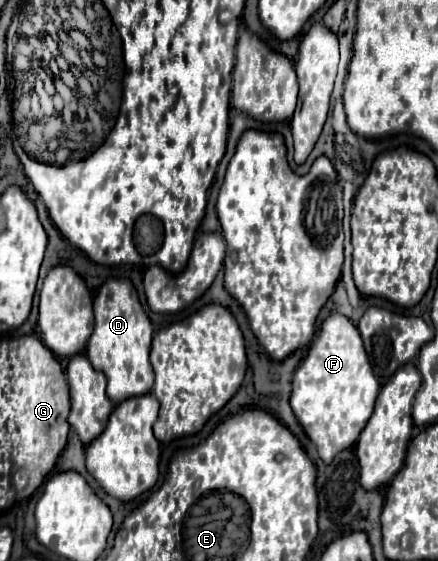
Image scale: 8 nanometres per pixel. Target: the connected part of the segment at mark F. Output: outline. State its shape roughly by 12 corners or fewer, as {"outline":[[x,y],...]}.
{"outline":[[337,312],[295,370],[293,414],[325,464],[351,448],[379,382]]}

